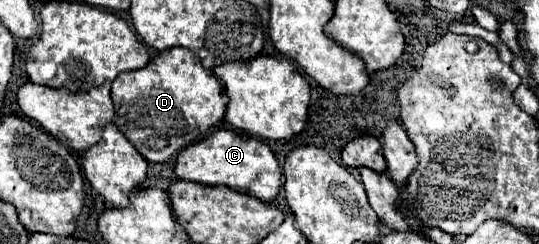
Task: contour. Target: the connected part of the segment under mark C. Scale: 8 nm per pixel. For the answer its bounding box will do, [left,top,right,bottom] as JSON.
[174,129,282,201]

